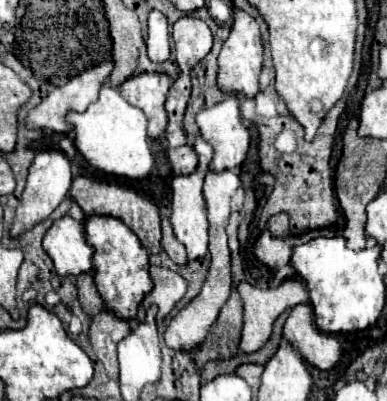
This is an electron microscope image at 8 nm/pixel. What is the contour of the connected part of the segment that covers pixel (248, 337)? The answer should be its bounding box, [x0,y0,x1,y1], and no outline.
[238,280,308,352]

